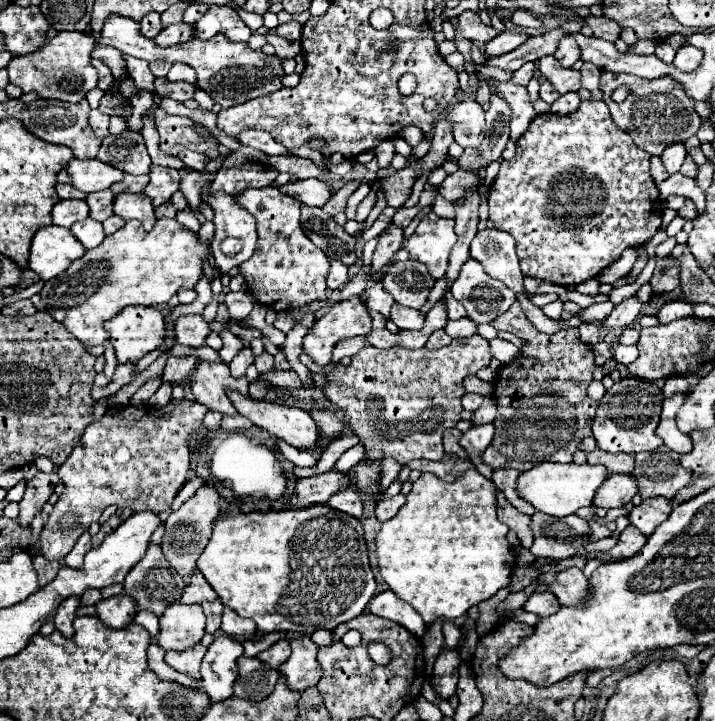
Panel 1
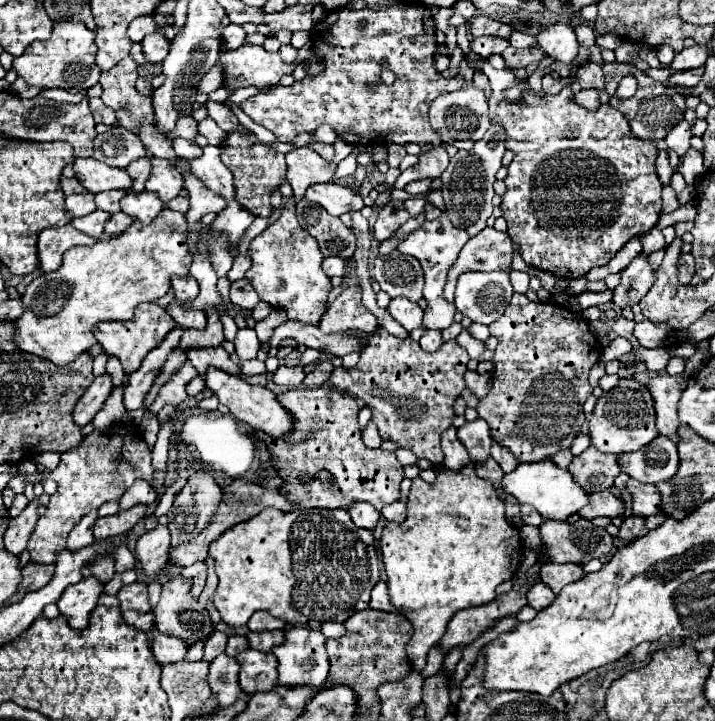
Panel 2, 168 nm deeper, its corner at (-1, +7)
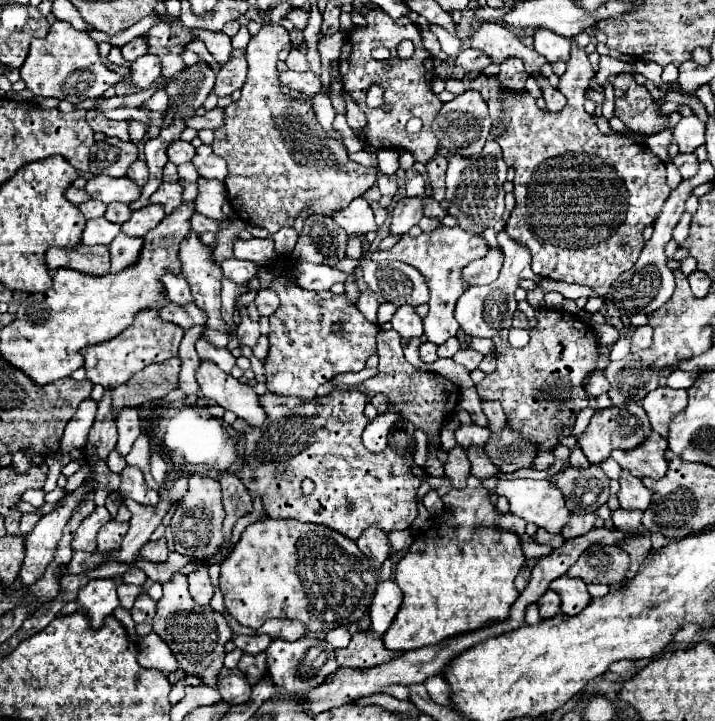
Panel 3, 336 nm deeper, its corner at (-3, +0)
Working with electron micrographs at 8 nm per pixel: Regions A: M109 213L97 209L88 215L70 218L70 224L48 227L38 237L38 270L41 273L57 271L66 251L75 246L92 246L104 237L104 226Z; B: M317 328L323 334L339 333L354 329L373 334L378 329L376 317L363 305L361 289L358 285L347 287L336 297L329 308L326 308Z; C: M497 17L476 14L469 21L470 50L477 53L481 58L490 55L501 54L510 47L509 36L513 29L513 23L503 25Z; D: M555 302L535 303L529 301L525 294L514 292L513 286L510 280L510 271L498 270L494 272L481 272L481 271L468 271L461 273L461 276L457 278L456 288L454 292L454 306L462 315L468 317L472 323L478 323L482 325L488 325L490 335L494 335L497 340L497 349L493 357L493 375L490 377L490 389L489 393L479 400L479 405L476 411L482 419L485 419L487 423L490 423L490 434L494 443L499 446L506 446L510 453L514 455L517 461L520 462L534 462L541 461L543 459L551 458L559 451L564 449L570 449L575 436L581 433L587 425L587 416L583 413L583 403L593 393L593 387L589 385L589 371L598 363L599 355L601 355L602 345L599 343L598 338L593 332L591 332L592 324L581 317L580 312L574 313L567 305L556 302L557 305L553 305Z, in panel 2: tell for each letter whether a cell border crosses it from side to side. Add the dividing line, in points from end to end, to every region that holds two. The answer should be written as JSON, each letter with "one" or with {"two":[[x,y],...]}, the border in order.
{"A":{"two":[[69,224],[83,232],[97,239]]},"B":"one","C":{"two":[[471,37],[497,35],[508,38]]},"D":{"two":[[513,291],[504,311],[488,326]]}}

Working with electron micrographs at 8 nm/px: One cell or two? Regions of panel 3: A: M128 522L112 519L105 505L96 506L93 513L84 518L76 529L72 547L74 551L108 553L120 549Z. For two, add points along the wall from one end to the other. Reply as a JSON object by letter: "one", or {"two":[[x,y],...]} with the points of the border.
{"A":{"two":[[111,519],[98,530],[95,537],[98,550]]}}

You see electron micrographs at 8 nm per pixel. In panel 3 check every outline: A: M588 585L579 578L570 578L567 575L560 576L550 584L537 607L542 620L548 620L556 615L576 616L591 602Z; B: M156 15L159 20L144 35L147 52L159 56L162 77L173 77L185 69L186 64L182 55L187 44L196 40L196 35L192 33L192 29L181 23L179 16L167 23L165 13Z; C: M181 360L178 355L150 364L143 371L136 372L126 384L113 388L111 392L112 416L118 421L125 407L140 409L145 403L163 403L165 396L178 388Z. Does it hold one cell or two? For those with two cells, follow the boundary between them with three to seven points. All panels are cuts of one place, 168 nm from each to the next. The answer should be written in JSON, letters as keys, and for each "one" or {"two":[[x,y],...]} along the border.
{"A":{"two":[[550,590],[552,589],[559,596],[559,611],[561,613]]},"B":"one","C":"one"}

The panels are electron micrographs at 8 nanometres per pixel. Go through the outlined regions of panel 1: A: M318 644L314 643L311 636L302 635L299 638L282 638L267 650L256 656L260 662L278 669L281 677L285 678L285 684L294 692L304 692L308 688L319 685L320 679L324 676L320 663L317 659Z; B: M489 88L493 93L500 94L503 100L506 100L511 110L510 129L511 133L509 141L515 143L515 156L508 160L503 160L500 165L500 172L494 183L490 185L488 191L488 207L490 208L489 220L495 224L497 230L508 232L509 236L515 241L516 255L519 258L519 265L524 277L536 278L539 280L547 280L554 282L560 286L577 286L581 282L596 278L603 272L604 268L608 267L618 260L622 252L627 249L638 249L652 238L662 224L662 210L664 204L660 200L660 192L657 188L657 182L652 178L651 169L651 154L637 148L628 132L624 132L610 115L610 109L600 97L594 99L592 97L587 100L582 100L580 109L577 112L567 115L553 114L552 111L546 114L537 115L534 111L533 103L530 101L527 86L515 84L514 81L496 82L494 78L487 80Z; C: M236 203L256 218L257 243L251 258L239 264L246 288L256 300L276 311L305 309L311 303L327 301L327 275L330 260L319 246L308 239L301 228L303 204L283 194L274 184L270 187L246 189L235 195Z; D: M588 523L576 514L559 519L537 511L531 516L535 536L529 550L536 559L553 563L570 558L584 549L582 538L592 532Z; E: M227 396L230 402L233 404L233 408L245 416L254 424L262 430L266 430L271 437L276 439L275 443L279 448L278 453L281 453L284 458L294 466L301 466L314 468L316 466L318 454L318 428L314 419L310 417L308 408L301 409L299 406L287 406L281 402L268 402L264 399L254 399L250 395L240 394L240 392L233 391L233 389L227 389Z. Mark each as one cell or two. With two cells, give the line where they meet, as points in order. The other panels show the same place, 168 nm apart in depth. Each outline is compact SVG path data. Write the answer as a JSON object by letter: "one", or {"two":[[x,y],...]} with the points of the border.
{"A":{"two":[[289,638],[289,655],[278,668]]},"B":{"two":[[537,115],[525,129],[515,142]]},"C":"one","D":"one","E":{"two":[[276,439],[282,440],[298,449],[312,450],[314,452]]}}

